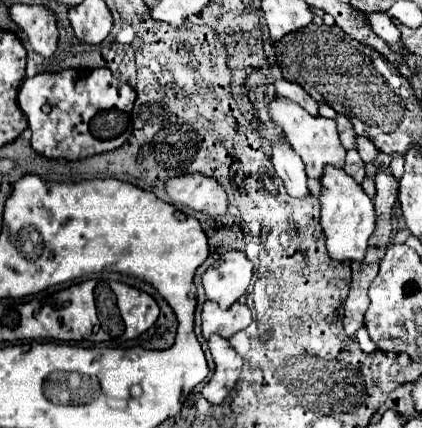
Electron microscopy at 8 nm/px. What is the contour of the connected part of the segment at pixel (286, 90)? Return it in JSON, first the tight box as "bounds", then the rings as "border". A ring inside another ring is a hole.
{"bounds":[275,79,317,115],"border":[[[279,79],[279,81],[275,81],[275,91],[277,91],[277,95],[299,103],[307,113],[311,113],[311,115],[317,113],[317,101],[313,101],[307,95],[307,91],[303,87],[299,87],[297,83],[291,83],[287,79]]]}

